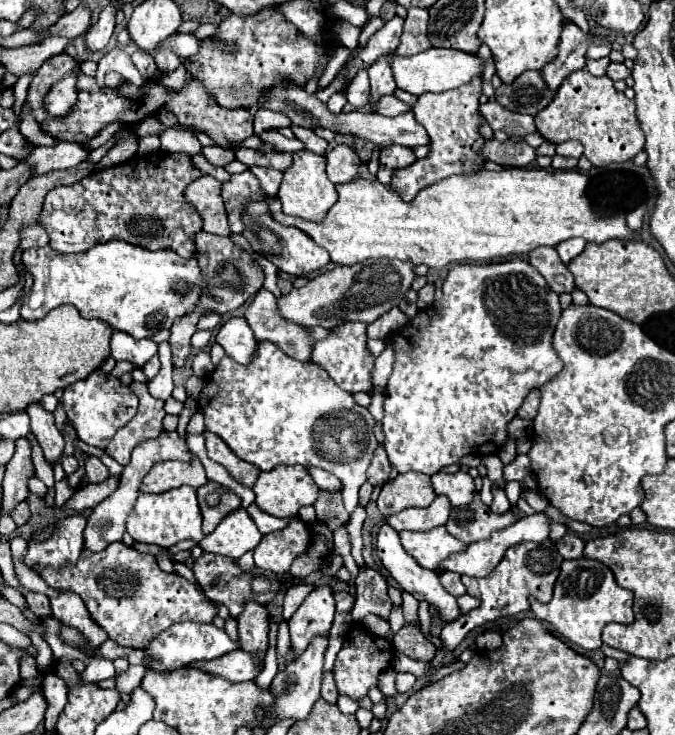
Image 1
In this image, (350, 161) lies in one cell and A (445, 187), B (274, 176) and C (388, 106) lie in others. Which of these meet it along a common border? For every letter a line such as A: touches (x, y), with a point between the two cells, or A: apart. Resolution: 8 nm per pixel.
A: touches (346, 182)
B: apart
C: apart

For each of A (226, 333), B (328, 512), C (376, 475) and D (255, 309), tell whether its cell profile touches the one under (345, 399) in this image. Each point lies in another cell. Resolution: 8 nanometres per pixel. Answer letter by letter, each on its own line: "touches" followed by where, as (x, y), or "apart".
A: touches (245, 363)
B: touches (343, 503)
C: touches (370, 462)
D: touches (284, 352)

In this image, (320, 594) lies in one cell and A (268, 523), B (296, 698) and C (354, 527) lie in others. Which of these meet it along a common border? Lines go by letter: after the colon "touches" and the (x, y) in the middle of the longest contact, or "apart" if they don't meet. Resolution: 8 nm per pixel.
A: apart
B: touches (309, 643)
C: apart

